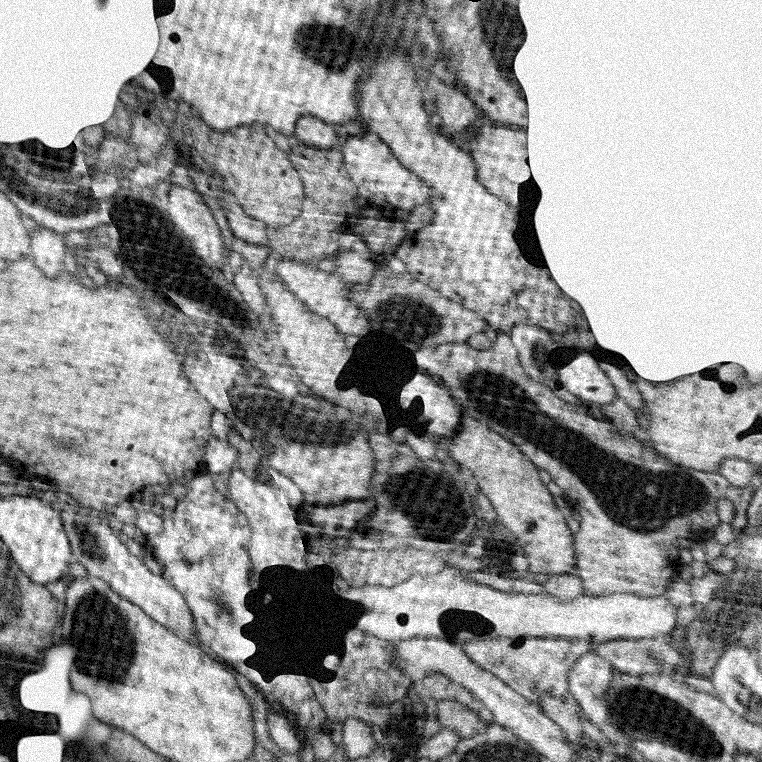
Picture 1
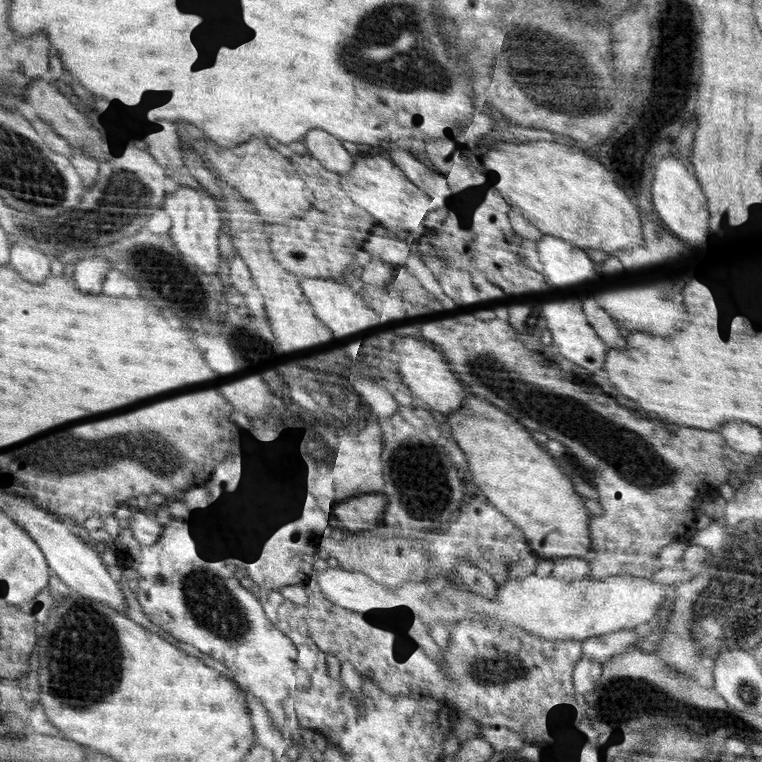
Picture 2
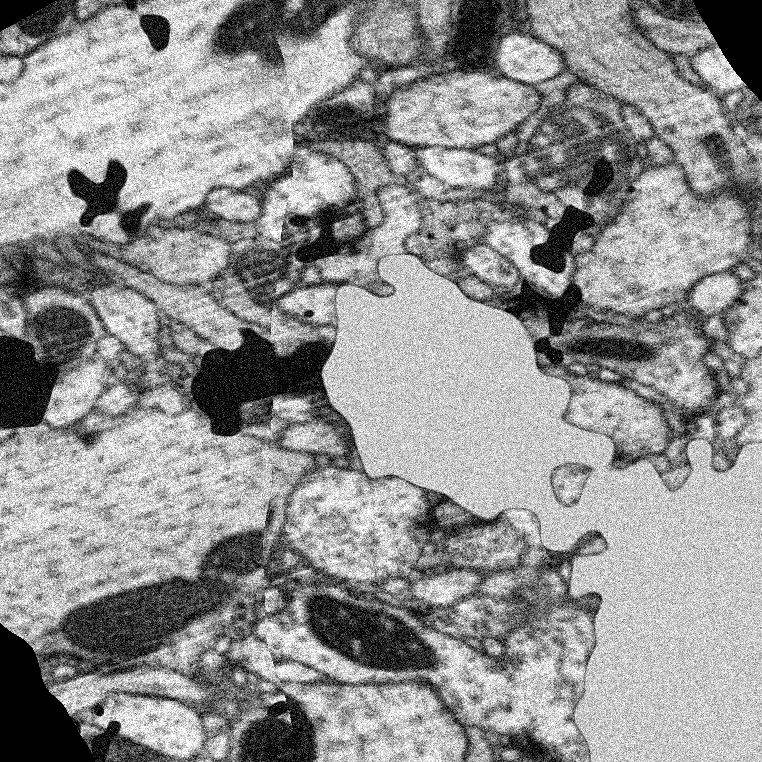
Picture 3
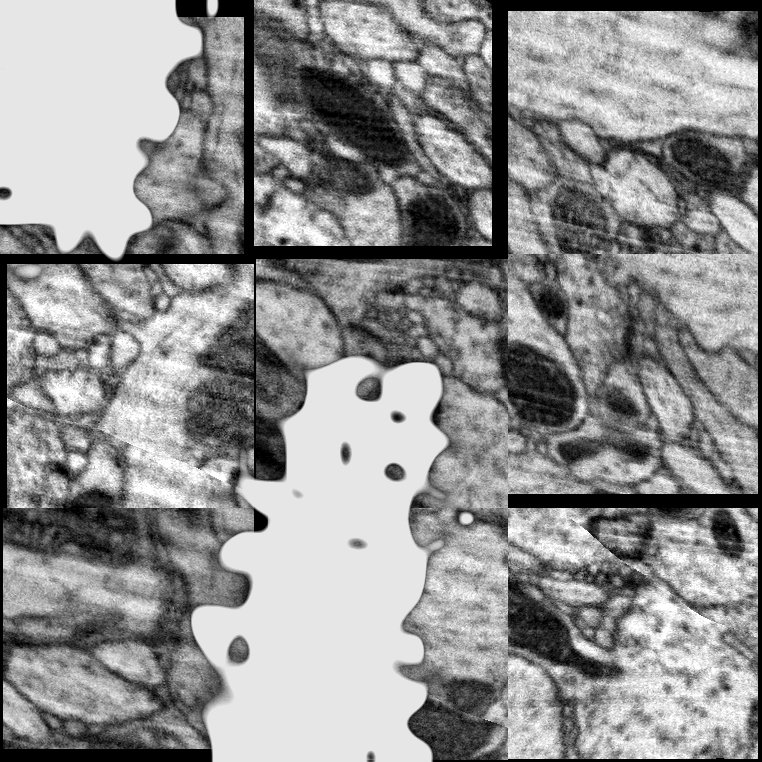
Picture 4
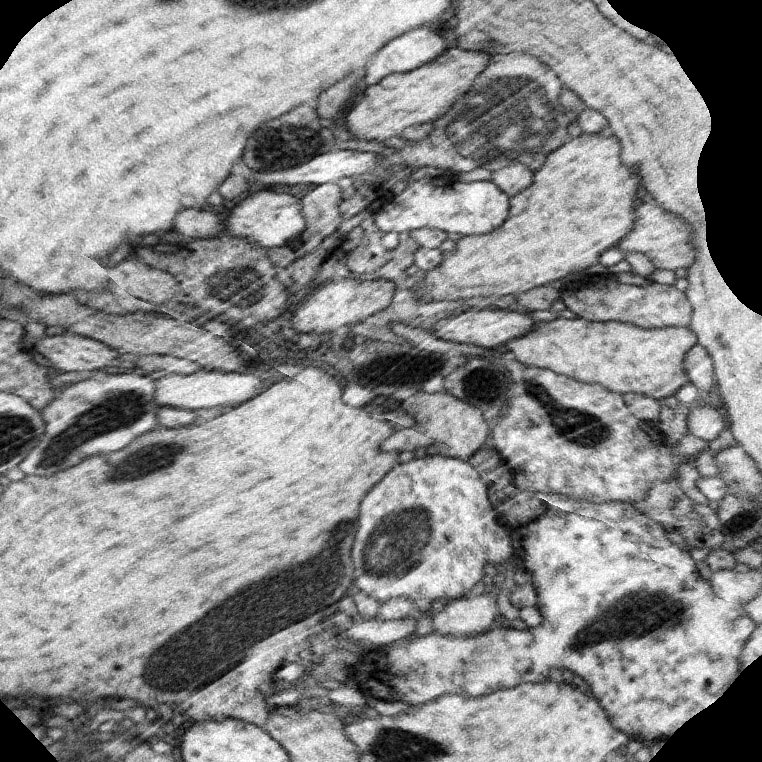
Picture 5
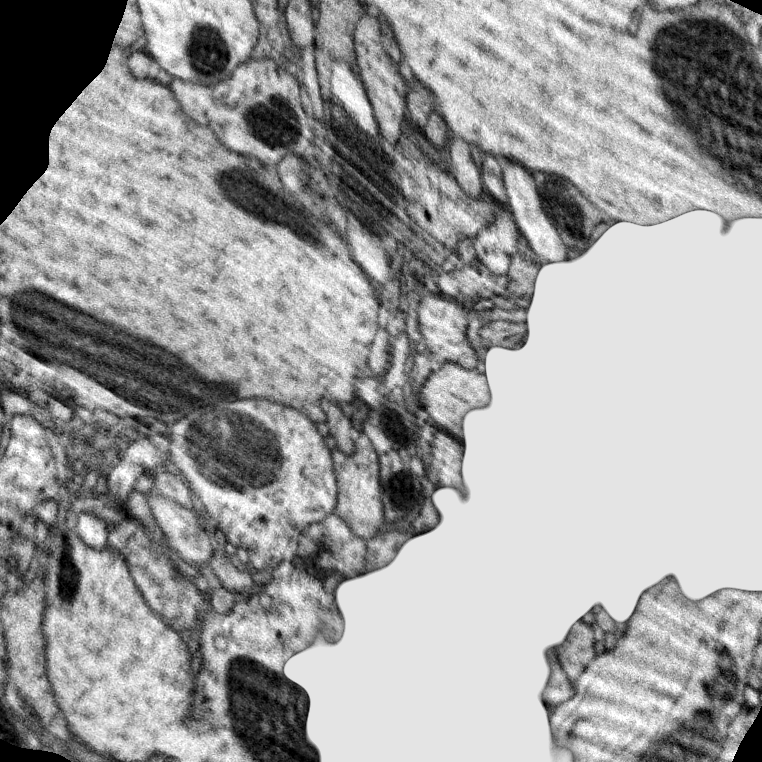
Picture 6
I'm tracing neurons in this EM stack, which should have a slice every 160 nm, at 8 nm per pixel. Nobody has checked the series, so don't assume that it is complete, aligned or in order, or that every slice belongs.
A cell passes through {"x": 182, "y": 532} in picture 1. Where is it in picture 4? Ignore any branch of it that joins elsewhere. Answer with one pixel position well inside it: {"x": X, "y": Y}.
{"x": 666, "y": 704}

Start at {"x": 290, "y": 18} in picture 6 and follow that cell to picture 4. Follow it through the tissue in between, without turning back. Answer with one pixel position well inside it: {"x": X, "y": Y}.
{"x": 670, "y": 409}

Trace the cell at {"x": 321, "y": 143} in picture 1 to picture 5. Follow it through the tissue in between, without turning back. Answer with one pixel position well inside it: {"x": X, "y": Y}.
{"x": 190, "y": 223}

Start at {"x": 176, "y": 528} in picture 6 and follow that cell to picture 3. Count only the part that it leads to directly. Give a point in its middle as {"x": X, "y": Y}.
{"x": 439, "y": 590}

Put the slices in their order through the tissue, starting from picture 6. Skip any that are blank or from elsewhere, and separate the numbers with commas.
6, 5, 4, 3, 2, 1

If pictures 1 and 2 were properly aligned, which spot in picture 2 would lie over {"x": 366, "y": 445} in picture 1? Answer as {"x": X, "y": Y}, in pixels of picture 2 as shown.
{"x": 367, "y": 425}

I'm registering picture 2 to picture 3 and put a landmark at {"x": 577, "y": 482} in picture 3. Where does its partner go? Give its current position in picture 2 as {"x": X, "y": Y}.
{"x": 487, "y": 549}

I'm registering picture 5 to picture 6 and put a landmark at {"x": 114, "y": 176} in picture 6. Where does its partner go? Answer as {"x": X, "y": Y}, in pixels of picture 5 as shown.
{"x": 75, "y": 547}

